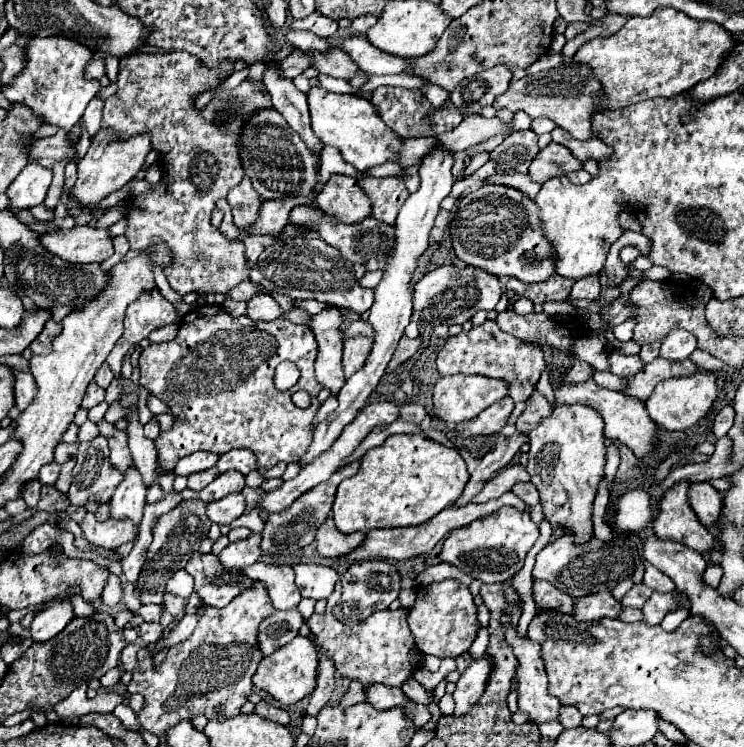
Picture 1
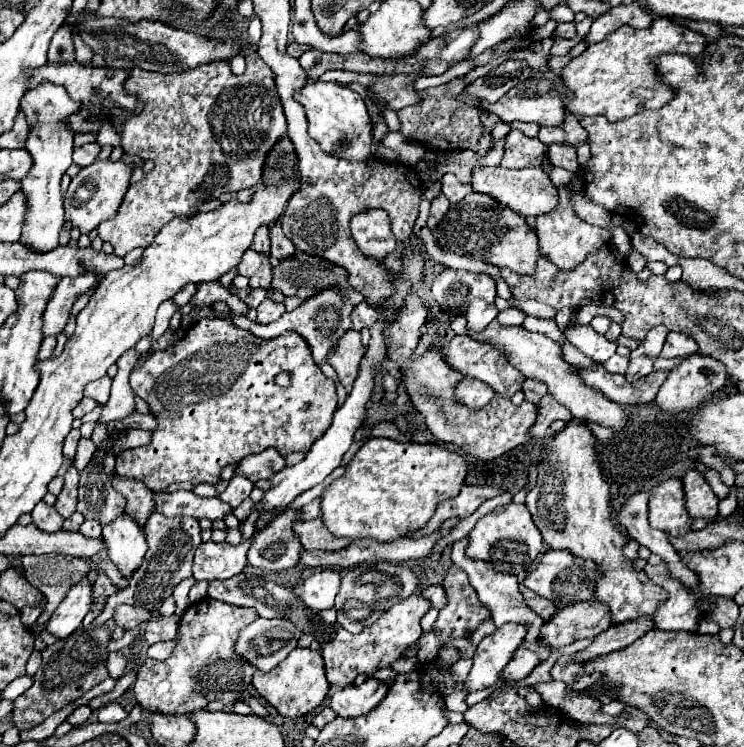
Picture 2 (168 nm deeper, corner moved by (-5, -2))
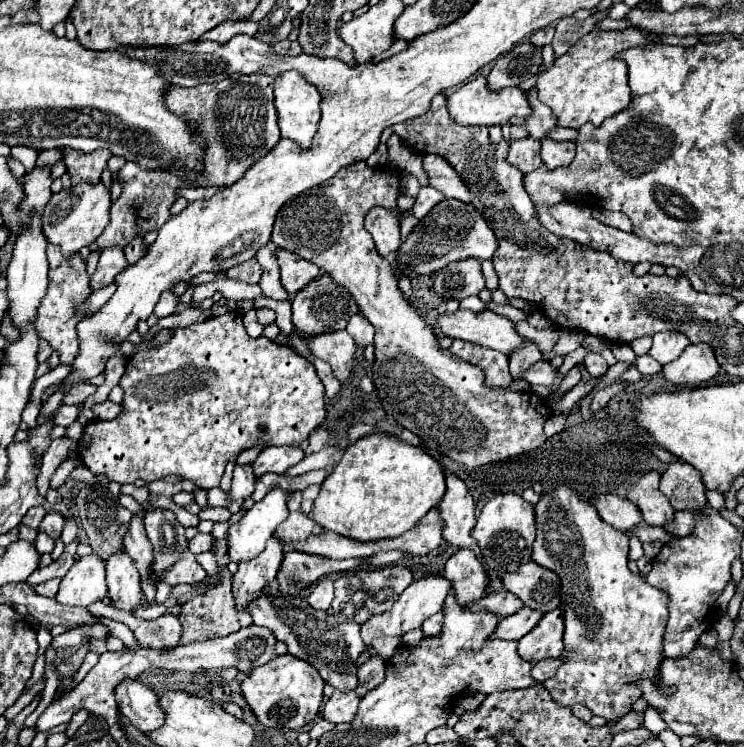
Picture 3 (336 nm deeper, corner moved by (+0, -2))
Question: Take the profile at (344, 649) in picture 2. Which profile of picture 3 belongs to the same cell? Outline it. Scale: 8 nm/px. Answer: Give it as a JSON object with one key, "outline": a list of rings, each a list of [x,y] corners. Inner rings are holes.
{"outline":[[[430,576],[430,578],[422,578],[422,580],[414,582],[414,584],[410,584],[400,594],[400,598],[394,602],[394,606],[388,612],[384,612],[380,616],[374,616],[366,624],[362,624],[362,638],[372,640],[372,636],[374,638],[380,638],[380,636],[404,636],[406,632],[420,628],[422,622],[428,616],[436,614],[442,608],[448,590],[450,590],[450,582],[446,578],[442,578],[442,576]],[[370,632],[374,632],[374,634],[370,634]]]}

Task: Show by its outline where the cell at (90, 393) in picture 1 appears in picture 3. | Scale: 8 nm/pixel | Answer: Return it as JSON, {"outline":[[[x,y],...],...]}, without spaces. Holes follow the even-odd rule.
{"outline":[[[60,406],[54,414],[54,422],[60,426],[70,426],[72,422],[76,422],[78,414],[80,414],[78,406]]]}

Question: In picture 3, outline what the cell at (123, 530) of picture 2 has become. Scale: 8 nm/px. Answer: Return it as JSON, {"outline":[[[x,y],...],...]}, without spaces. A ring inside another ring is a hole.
{"outline":[[[124,550],[110,554],[106,562],[106,580],[108,580],[108,598],[116,602],[116,608],[132,610],[142,604],[138,570]]]}

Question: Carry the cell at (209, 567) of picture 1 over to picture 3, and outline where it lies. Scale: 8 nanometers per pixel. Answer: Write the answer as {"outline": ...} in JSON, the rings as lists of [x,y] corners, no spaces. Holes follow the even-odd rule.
{"outline":[[[262,594],[262,598],[258,598],[254,606],[250,606],[248,614],[254,618],[256,626],[266,626],[276,634],[278,640],[284,640],[290,654],[310,662],[320,672],[324,682],[342,692],[356,688],[356,658],[366,650],[360,638],[360,626],[356,622],[336,622],[330,614],[314,610],[306,600],[298,596]]]}

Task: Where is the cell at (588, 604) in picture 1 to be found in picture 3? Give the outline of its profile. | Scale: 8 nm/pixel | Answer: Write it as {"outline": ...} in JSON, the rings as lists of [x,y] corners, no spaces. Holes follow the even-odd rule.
{"outline":[[[552,610],[518,642],[518,654],[524,660],[538,662],[542,658],[560,656],[564,650],[564,618],[562,610]]]}

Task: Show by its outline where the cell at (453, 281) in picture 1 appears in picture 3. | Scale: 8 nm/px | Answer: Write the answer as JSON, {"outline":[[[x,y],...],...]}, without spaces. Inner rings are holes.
{"outline":[[[474,258],[450,262],[436,274],[434,280],[434,292],[444,302],[476,296],[482,290],[484,290],[484,276],[480,270],[480,262]]]}

